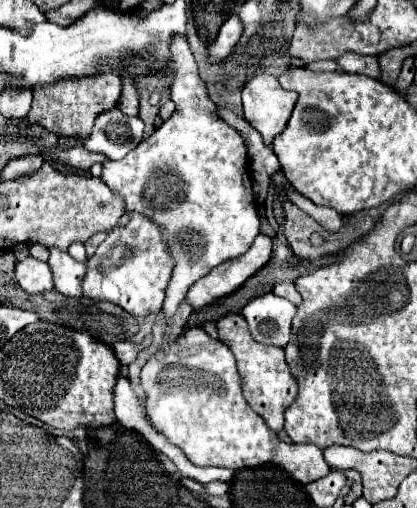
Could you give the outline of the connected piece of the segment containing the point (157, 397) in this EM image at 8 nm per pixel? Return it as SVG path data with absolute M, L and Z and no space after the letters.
M191 326L189 330L181 332L177 338L169 340L165 334L163 344L157 354L153 354L141 370L141 386L145 390L145 410L147 418L157 432L161 432L171 444L183 450L195 466L219 466L229 470L241 468L257 468L263 464L275 464L289 472L295 482L309 484L315 482L331 472L327 462L323 460L323 450L315 444L287 444L277 438L277 434L263 422L263 418L251 410L247 400L243 398L243 382L237 372L233 352L221 344L221 340L211 338L203 328Z

